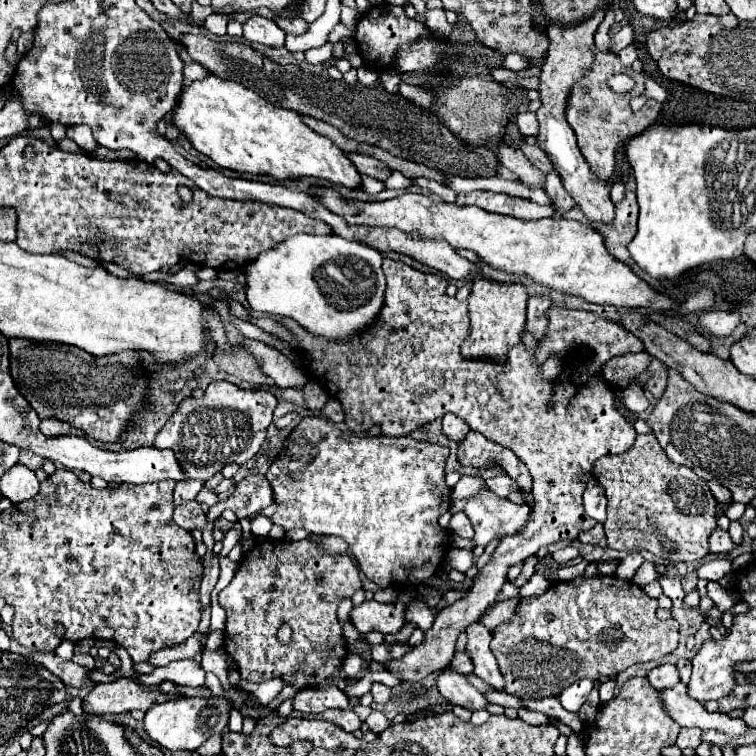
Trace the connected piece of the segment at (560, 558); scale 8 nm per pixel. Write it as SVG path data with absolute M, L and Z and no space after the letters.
M564 546L564 548L556 550L556 552L552 552L552 558L554 558L558 564L564 564L564 562L576 558L576 556L578 556L578 548L574 548L574 546Z

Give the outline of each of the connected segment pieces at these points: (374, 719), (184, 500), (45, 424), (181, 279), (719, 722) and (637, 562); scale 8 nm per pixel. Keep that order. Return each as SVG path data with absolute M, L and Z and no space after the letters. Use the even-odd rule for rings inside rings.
M374 710L370 716L368 716L368 720L366 720L366 724L370 726L370 730L372 732L384 732L388 726L390 726L390 722L388 722L388 718L386 718L386 714L384 712L378 712L378 710Z
M188 480L188 482L178 482L176 488L174 488L174 504L176 506L182 506L182 504L188 504L192 500L196 500L198 492L202 490L202 482L198 480Z
M46 418L46 420L42 420L40 422L40 430L42 430L42 434L46 434L46 436L64 436L64 434L74 434L74 436L84 436L84 432L80 430L80 428L72 428L70 424L66 424L66 422L60 422L60 420L56 420L56 418Z
M188 263L184 268L182 268L181 270L172 275L156 271L139 277L144 281L152 281L152 282L164 281L182 289L191 289L199 281L199 279L196 276L196 272L200 268L201 268L200 265Z
M680 682L674 688L668 688L668 692L660 692L662 702L666 704L666 710L680 726L718 730L730 738L740 738L750 730L742 718L732 718L724 712L708 712L698 700L690 698L686 690L688 690L686 684Z
M634 550L634 552L630 552L630 554L620 562L620 566L618 566L618 570L616 570L616 576L622 578L622 580L632 580L632 576L636 574L636 570L638 570L642 564L644 564L642 554L640 554L638 550Z

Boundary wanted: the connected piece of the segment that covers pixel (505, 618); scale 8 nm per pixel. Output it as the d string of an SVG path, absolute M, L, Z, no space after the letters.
M516 596L516 598L508 598L508 600L502 600L502 602L494 604L492 609L488 610L488 612L484 614L482 624L484 624L488 630L494 630L494 628L498 628L500 624L510 622L510 620L514 618L514 614L516 614L518 604L520 604L520 598L518 598L518 596Z

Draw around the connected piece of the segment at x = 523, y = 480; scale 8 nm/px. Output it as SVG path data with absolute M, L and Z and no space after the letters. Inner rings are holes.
M470 432L466 440L460 442L458 462L462 466L474 466L474 468L486 468L488 464L496 464L504 468L508 476L516 480L522 490L530 490L532 486L532 478L522 460L512 450L484 438L478 432Z

